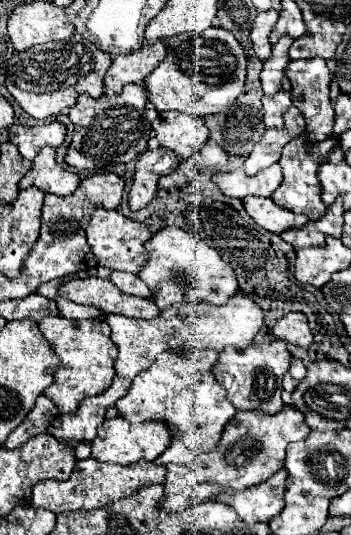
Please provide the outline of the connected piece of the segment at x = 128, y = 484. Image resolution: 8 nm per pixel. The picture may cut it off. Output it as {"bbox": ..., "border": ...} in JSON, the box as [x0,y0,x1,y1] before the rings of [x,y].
{"bbox":[32,458,166,516],"border":[[[84,458],[76,462],[76,468],[72,470],[72,476],[68,480],[56,482],[56,480],[42,480],[32,488],[32,506],[34,508],[44,508],[54,512],[56,516],[68,510],[92,510],[92,508],[104,508],[106,504],[126,498],[134,494],[142,486],[150,484],[160,484],[164,482],[166,466],[158,466],[148,460],[140,460],[136,464],[128,466],[116,466],[116,464],[106,464],[96,458]]]}

